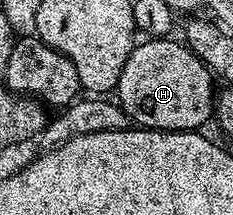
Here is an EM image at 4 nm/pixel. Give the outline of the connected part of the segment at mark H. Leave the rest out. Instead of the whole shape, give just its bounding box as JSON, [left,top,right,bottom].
[117,38,217,132]

